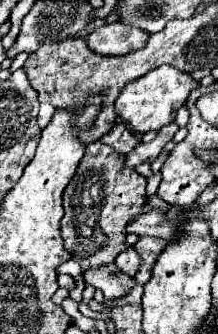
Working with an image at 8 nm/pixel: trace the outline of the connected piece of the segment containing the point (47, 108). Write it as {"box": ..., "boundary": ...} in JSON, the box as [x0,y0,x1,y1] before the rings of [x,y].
{"box":[37,103,55,130],"boundary":[[[41,103],[38,117],[37,117],[37,123],[41,130],[43,130],[49,123],[50,120],[55,112],[54,107],[50,105],[50,103]]]}

